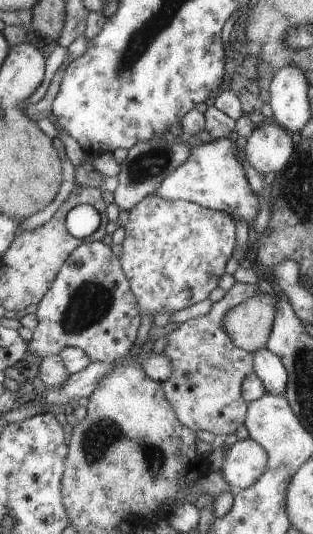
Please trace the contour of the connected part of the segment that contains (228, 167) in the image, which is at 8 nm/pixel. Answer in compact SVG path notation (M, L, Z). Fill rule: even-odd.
M229 138L213 139L208 143L190 148L187 158L176 169L173 169L173 172L168 174L150 194L156 194L167 200L186 200L211 210L220 210L231 215L233 219L245 221L247 225L250 221L254 221L258 213L257 195L250 190L244 178L244 169L236 156L236 145Z

